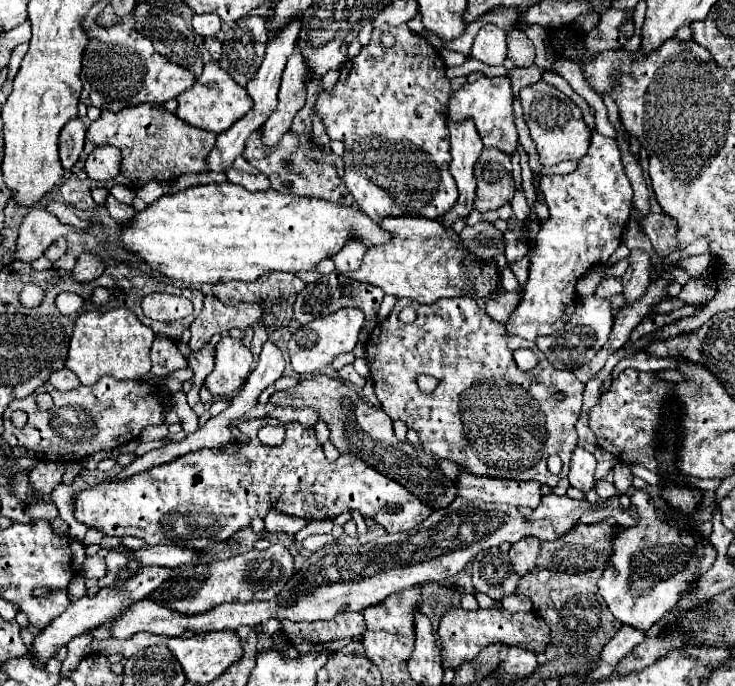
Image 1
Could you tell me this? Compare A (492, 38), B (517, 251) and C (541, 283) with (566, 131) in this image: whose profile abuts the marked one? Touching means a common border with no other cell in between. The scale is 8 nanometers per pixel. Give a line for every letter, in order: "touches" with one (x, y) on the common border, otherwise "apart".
A: apart
B: apart
C: touches (588, 146)

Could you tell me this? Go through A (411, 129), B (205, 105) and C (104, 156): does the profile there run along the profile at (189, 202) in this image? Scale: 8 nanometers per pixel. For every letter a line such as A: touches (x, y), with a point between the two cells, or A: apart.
A: touches (366, 213)
B: apart
C: apart

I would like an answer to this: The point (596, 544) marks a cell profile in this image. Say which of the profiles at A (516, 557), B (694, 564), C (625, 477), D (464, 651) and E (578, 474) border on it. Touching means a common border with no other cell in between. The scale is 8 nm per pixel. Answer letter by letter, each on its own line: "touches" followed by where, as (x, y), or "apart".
A: touches (535, 561)
B: touches (600, 578)
C: apart
D: touches (548, 627)
E: apart

